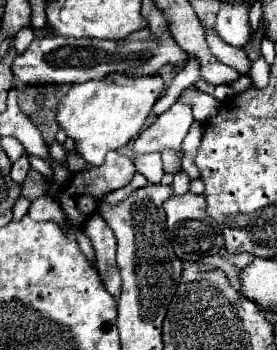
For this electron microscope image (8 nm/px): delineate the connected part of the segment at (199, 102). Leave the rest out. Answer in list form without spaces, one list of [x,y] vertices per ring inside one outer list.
[[[194,86],[186,88],[182,94],[180,94],[180,102],[188,104],[192,108],[192,114],[194,114],[194,120],[198,122],[206,122],[208,118],[212,118],[216,112],[218,112],[218,106],[220,102],[210,96],[210,94],[204,94],[200,90],[196,90]]]

